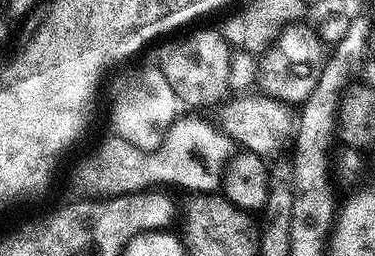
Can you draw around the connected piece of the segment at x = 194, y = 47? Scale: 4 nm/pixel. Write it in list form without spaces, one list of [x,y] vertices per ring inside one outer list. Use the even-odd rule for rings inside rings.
[[[205,28],[202,32],[193,32],[185,36],[170,52],[165,52],[159,61],[161,73],[171,82],[178,101],[189,110],[216,109],[230,95],[231,60],[233,52],[228,40],[220,31]]]

